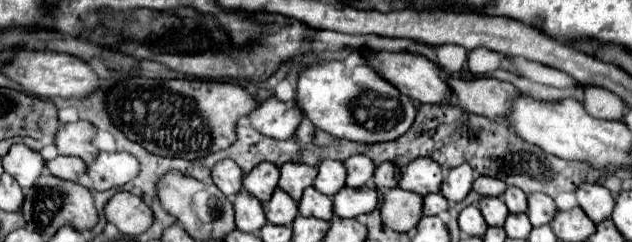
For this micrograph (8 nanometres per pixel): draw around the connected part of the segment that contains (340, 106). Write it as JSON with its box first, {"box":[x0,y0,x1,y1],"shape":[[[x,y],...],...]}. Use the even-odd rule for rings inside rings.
{"box":[295,61,415,143],"shape":[[[329,61],[329,63],[317,63],[299,73],[297,81],[297,97],[295,97],[299,109],[303,115],[321,131],[339,137],[339,139],[349,139],[357,143],[381,143],[381,141],[393,141],[401,137],[413,123],[415,119],[415,103],[405,97],[401,91],[397,91],[389,81],[373,73],[367,65],[359,67],[345,67],[341,61]]]}

